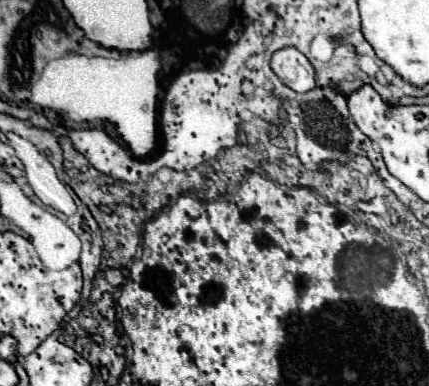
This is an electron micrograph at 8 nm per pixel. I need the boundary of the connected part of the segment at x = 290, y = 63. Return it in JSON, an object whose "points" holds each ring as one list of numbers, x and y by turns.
{"points":[[287,46,271,56,271,70,295,92,307,92,315,86,315,74,309,60,295,48]]}

